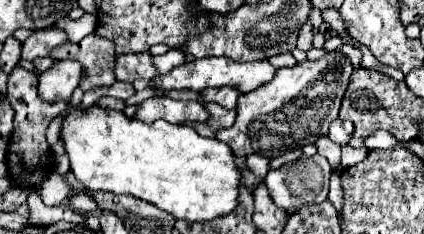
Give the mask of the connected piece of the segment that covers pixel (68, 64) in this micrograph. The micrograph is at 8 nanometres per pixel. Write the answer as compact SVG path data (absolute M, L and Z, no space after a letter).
M75 60L55 62L47 72L39 74L39 96L45 102L69 102L79 80L81 66Z

